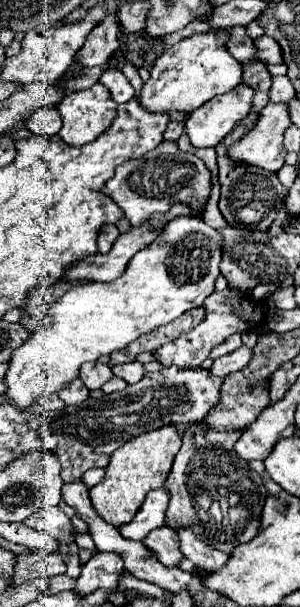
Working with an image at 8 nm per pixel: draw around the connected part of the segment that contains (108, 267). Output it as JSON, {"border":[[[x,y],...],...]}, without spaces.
{"border":[[[174,204],[174,206],[172,206],[172,212],[168,212],[168,216],[160,216],[160,220],[152,220],[152,224],[140,224],[140,228],[130,228],[128,232],[120,234],[108,254],[100,254],[100,252],[98,252],[98,254],[94,254],[94,256],[88,256],[88,258],[76,262],[76,264],[66,272],[64,280],[78,280],[78,278],[98,280],[98,282],[116,280],[116,278],[126,270],[130,258],[132,258],[136,252],[144,250],[148,244],[152,244],[152,240],[162,232],[162,228],[164,228],[170,220],[174,220],[174,218],[178,218],[178,216],[194,216],[194,212],[188,212],[188,208],[184,208],[184,204]]]}

